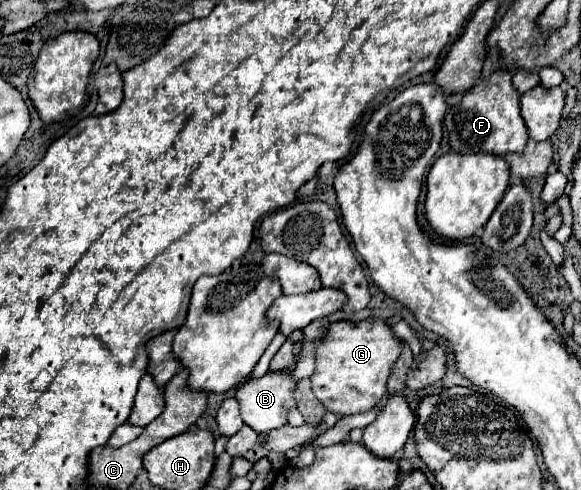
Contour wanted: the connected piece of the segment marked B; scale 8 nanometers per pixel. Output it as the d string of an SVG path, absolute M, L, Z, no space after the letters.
M268 371L264 377L260 379L250 379L244 385L238 387L236 391L236 399L240 401L240 411L242 411L242 419L248 427L252 427L258 433L268 433L272 429L280 429L284 427L288 421L288 411L292 407L296 407L296 399L294 399L294 391L296 391L298 381L294 381L292 373L284 373L284 371Z

